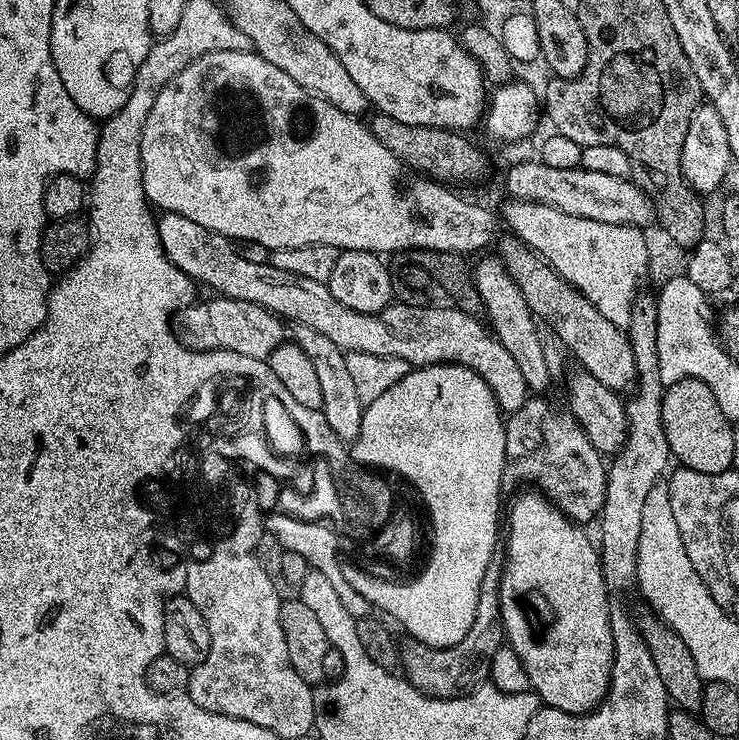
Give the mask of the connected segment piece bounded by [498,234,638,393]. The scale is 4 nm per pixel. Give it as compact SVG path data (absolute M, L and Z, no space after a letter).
M508 234L504 241L499 241L498 255L504 262L509 274L514 278L518 290L530 306L532 315L544 320L552 327L552 332L572 351L583 371L594 374L602 386L610 386L615 392L623 393L624 388L631 389L638 377L636 359L627 335L614 326L602 314L598 314L589 300L574 286L570 286L551 266L544 263L538 253L517 240L515 235Z

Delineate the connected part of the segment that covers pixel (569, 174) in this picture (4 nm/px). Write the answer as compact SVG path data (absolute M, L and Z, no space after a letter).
M536 158L525 159L523 163L513 163L508 170L504 184L508 187L507 195L511 199L554 206L554 210L562 210L566 214L574 214L578 218L590 218L596 222L633 226L653 223L653 197L647 196L635 184L635 179L626 176L614 178L612 174L597 174L594 170L581 167L554 170L554 166L541 164Z

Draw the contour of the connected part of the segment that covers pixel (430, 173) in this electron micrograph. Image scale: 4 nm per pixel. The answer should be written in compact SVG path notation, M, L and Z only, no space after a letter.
M373 115L370 127L374 138L390 150L405 169L413 168L421 177L432 182L452 182L448 180L480 180L488 172L488 160L476 144L467 140L464 132L451 132L448 128L434 126L410 126L398 122L398 118Z

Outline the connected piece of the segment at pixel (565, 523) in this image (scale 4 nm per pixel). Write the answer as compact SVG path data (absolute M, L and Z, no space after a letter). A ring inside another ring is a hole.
M520 496L506 512L508 549L502 552L504 573L500 579L500 621L504 627L507 647L522 658L530 689L549 708L570 714L593 712L605 696L612 681L614 638L610 630L608 613L610 589L604 580L597 545L583 532L577 521L569 520L547 496ZM520 516L528 520L525 536L520 536Z

